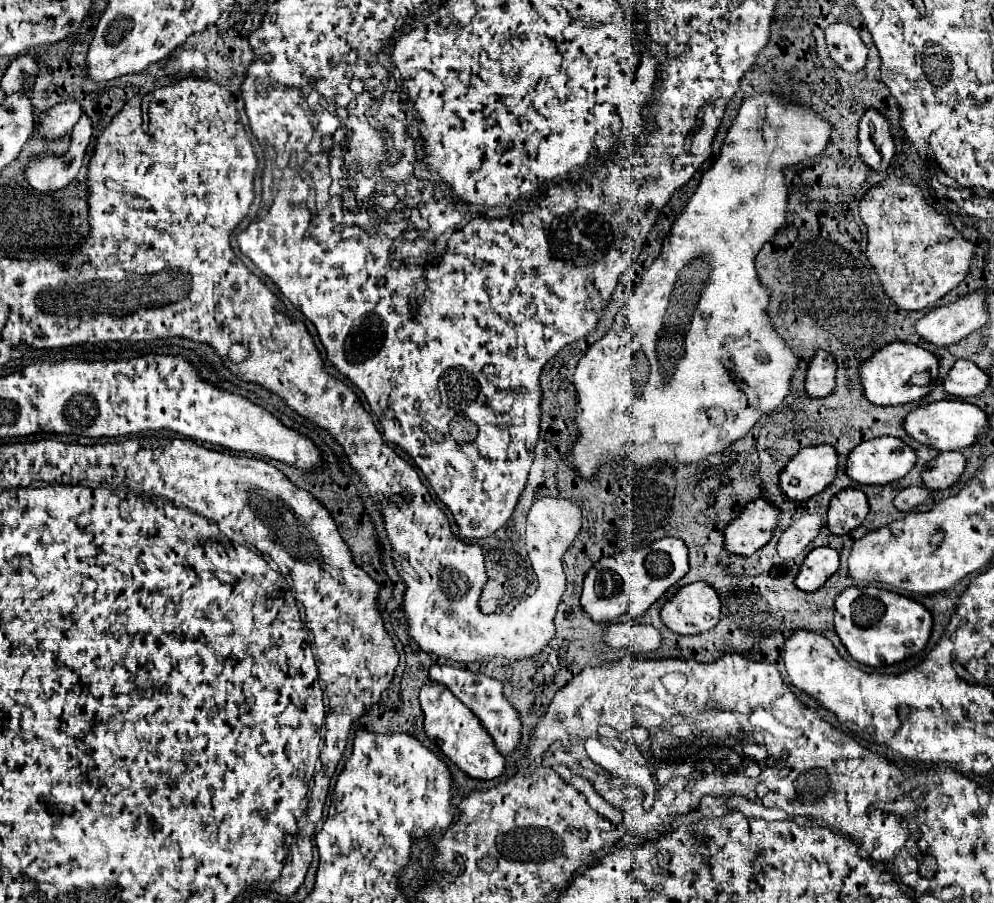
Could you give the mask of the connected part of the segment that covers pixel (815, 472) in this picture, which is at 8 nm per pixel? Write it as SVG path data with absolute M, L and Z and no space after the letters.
M811 446L797 452L779 474L779 488L791 502L805 502L823 492L837 472L837 452L829 446Z

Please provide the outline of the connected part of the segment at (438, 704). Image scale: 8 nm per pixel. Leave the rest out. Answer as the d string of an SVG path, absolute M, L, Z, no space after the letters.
M425 684L419 694L421 708L425 714L425 734L431 742L435 742L441 752L457 764L467 776L479 780L493 780L505 772L505 760L497 752L493 740L481 728L481 722L465 708L453 694L449 694L441 684Z

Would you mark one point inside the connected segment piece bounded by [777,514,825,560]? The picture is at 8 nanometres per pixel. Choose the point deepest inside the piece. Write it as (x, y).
(794, 540)

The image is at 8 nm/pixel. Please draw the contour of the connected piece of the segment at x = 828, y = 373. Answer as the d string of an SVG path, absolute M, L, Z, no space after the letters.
M817 350L813 358L807 364L807 376L805 376L805 390L813 398L823 398L833 392L835 384L835 360L829 352Z

